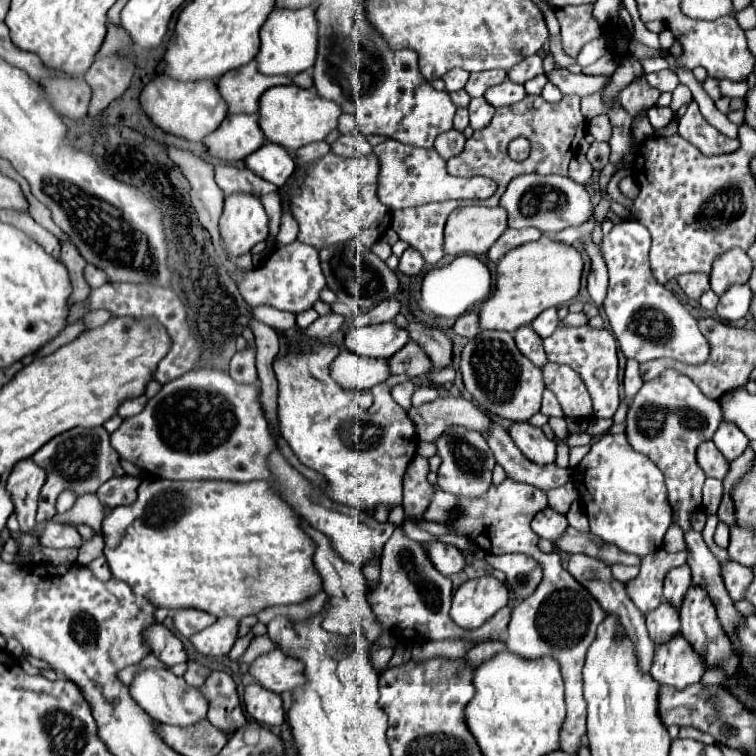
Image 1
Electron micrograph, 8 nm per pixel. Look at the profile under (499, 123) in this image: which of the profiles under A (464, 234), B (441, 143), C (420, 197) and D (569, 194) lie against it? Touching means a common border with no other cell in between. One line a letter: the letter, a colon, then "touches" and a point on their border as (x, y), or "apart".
A: touches (489, 205)
B: touches (459, 153)
C: touches (474, 175)
D: touches (525, 173)

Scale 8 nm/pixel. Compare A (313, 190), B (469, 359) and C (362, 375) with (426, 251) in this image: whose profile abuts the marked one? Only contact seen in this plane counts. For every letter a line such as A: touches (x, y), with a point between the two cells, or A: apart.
A: touches (391, 219)
B: apart
C: apart

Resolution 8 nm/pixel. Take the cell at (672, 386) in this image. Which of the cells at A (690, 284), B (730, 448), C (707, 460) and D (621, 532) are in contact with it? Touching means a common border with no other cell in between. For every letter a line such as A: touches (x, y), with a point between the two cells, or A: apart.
A: apart
B: touches (716, 430)
C: touches (696, 458)
D: touches (658, 469)

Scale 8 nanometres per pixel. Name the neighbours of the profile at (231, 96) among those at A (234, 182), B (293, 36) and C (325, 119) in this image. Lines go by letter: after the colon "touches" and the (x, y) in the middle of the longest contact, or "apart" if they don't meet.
A: apart
B: touches (269, 74)
C: touches (269, 89)

